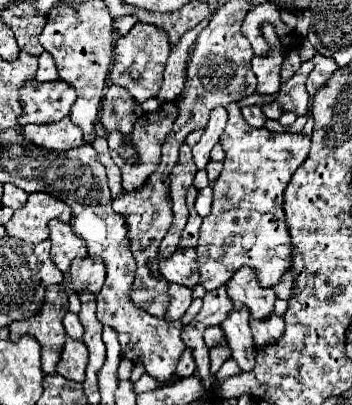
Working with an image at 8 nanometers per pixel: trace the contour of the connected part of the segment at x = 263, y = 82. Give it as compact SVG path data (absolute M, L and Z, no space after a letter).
M266 26L262 30L262 34L266 36L266 42L272 46L272 54L268 56L254 56L252 58L252 72L256 74L258 78L258 92L260 94L274 94L278 88L280 88L280 66L282 66L282 48L280 48L280 42L278 42L278 36L274 32L274 28Z

